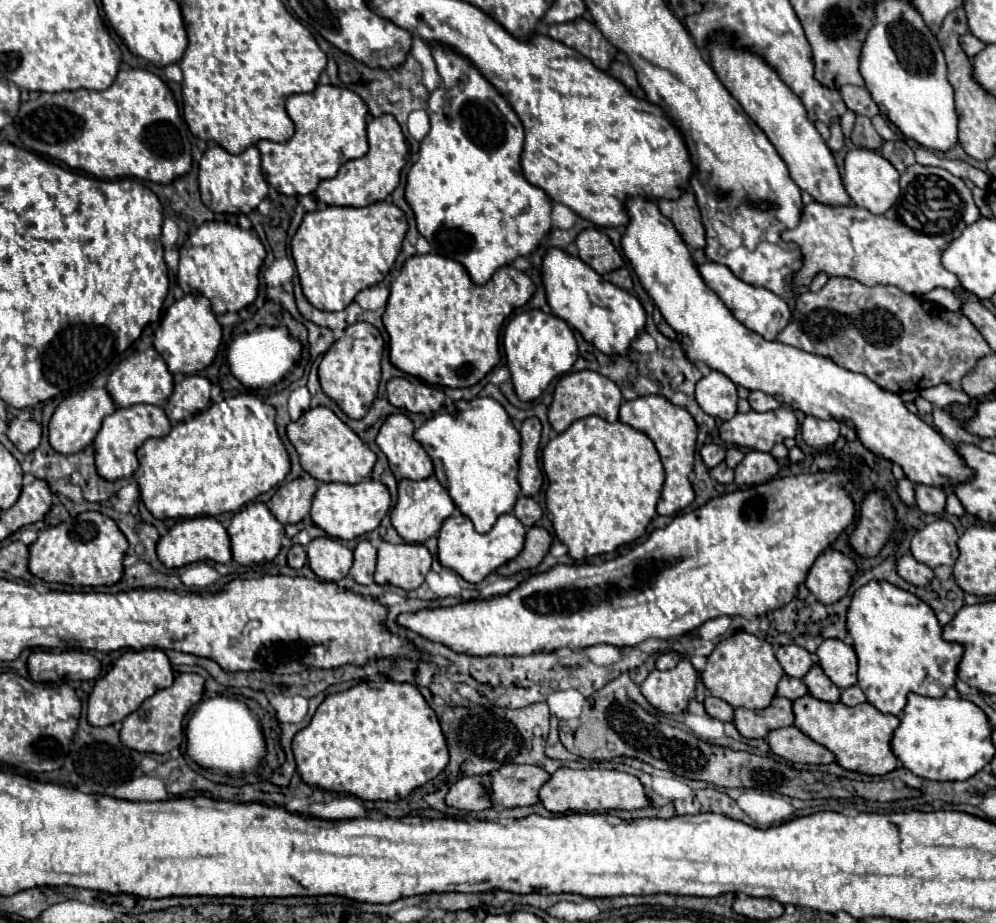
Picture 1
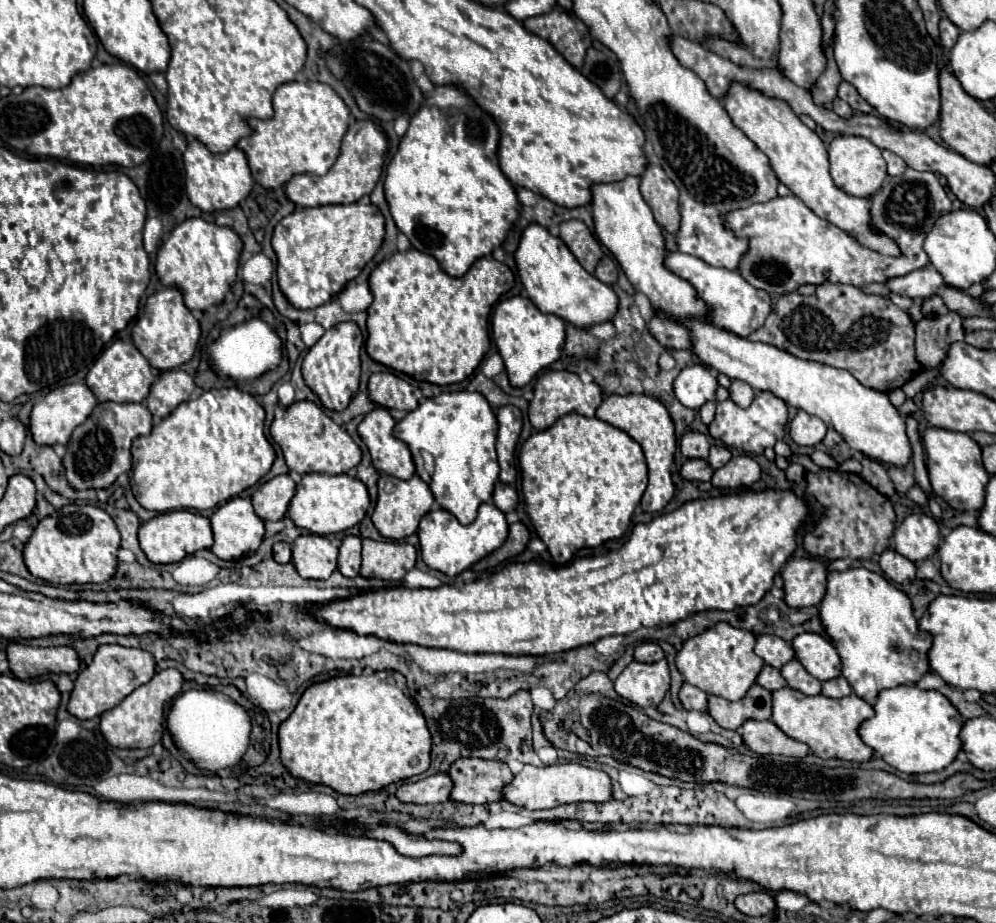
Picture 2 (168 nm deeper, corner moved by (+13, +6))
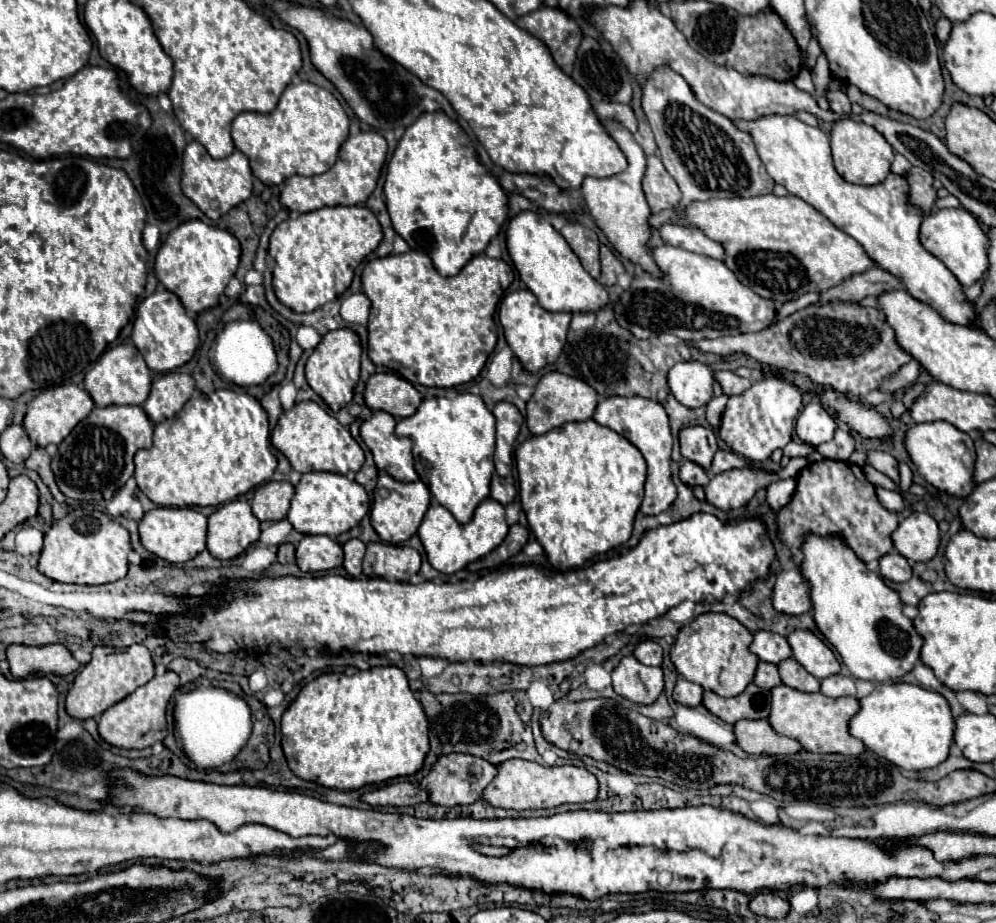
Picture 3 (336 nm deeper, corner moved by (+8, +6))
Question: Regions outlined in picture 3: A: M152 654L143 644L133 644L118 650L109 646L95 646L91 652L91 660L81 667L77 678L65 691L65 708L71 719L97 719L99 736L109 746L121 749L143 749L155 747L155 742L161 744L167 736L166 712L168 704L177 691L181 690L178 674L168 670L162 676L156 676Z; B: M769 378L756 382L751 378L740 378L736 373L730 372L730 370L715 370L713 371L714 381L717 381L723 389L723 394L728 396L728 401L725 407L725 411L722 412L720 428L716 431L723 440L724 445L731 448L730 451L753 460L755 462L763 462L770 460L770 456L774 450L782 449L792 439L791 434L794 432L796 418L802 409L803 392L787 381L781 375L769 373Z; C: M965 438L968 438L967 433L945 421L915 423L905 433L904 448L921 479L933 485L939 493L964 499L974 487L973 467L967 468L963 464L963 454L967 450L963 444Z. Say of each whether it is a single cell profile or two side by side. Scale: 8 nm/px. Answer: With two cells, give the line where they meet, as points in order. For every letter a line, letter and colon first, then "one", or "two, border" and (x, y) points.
A: two, border (154, 674), (145, 683), (139, 685), (118, 702), (113, 703), (96, 718)
B: two, border (753, 380), (744, 391), (728, 397)
C: one

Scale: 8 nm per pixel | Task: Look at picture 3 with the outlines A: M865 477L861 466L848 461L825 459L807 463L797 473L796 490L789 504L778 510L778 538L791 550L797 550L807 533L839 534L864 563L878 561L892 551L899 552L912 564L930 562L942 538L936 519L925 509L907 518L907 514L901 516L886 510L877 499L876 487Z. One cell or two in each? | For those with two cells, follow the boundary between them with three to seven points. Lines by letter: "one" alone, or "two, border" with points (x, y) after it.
A: two, border (901, 516), (895, 529), (890, 534), (894, 550)

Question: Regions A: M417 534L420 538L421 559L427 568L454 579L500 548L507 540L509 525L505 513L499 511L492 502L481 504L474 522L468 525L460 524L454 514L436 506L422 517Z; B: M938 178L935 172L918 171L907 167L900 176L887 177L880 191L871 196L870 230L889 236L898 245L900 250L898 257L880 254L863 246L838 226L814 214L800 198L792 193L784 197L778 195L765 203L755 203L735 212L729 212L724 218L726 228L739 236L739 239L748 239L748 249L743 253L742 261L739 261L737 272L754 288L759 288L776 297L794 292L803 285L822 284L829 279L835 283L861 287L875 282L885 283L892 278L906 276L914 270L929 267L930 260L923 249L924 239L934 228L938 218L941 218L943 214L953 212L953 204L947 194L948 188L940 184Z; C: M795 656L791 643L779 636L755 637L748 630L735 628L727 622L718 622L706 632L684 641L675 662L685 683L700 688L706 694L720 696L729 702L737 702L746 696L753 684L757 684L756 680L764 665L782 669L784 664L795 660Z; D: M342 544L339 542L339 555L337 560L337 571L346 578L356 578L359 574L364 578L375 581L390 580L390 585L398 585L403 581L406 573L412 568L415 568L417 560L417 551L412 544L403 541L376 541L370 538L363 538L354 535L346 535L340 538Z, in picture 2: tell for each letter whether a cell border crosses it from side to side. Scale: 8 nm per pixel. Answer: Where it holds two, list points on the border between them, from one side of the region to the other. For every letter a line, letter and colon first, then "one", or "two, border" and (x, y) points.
A: one
B: one
C: two, border (757, 637), (753, 651), (765, 664)
D: two, border (362, 539), (361, 561), (359, 563), (360, 573)

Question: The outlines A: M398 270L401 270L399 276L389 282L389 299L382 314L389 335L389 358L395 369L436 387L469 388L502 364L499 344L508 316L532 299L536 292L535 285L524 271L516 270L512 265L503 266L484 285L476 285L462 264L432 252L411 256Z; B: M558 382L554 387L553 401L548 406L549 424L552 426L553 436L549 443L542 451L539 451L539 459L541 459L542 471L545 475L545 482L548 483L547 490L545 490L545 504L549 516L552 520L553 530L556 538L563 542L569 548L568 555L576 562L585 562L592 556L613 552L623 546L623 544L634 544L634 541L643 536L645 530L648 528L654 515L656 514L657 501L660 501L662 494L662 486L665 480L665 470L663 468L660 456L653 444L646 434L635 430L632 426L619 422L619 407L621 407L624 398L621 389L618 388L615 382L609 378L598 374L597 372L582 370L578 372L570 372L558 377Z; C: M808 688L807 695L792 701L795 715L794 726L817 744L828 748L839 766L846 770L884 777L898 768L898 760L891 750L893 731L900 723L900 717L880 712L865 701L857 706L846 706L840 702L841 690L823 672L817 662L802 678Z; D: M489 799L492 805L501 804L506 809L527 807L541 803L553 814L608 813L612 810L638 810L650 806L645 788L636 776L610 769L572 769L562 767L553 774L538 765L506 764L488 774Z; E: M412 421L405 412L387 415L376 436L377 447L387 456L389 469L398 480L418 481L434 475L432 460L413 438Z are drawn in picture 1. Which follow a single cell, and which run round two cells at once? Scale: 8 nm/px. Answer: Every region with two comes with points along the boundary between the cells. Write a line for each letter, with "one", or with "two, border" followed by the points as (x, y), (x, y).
A: one
B: two, border (618, 421), (608, 421), (599, 415), (591, 414), (576, 419), (563, 431), (553, 434)
C: two, border (807, 693), (824, 701), (839, 702)
D: two, border (550, 775), (538, 788), (537, 797), (539, 801)
E: one

